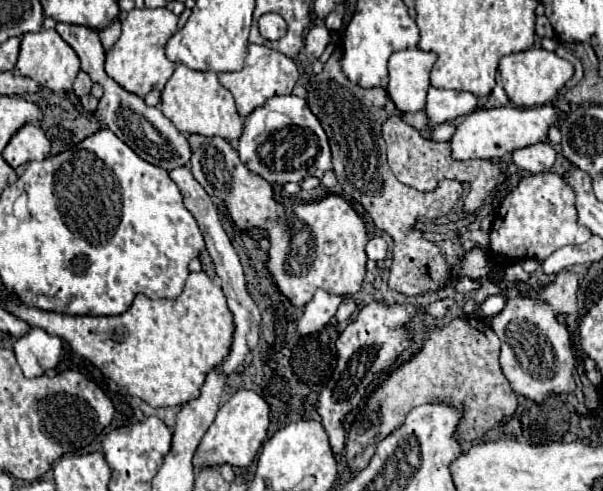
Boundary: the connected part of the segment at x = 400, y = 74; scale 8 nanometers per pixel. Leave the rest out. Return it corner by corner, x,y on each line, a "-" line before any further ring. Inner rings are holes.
419,48
399,50
389,58
387,94
401,112
419,112
425,108
429,74
437,60
435,52

